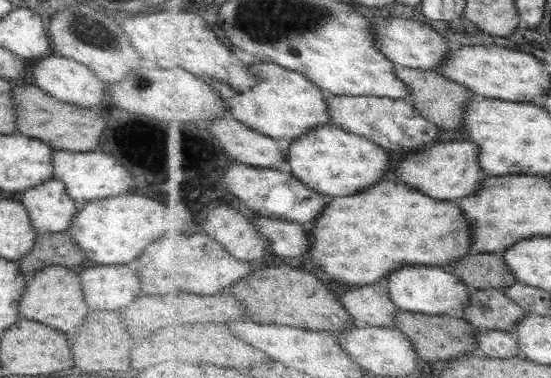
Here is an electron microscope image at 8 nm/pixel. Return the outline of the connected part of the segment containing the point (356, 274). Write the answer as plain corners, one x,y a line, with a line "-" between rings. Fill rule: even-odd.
381,180
358,194
329,197
328,202
322,217
307,226
314,238
311,240
314,246
310,256
328,278
355,288
375,285
405,266
430,265
445,268
471,252
473,228
458,203
432,198
398,180

